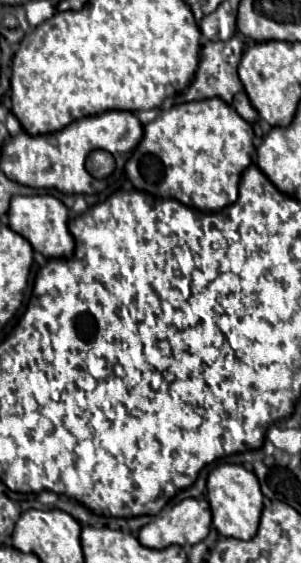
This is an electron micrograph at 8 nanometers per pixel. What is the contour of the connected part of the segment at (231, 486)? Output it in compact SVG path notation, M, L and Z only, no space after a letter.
M221 463L207 477L207 501L213 513L213 525L223 537L235 539L251 539L257 533L261 509L263 509L263 493L259 489L259 481L255 473L247 471L241 465Z

